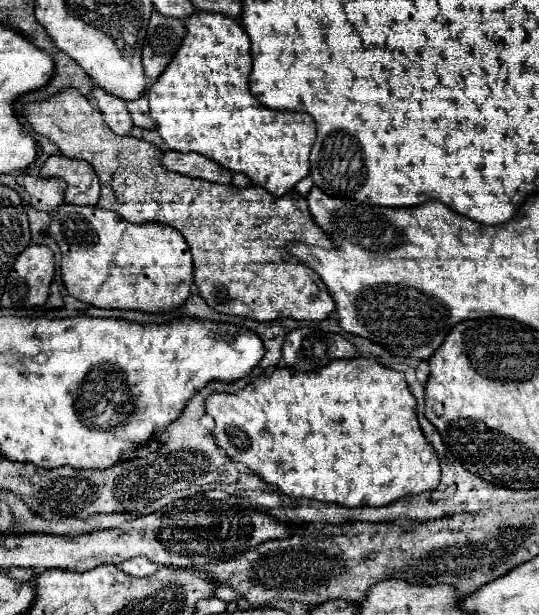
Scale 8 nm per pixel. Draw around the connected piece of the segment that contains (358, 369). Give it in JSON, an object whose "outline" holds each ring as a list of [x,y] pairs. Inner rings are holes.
{"outline":[[[352,358],[332,360],[323,368],[321,372],[291,372],[291,368],[275,368],[273,374],[261,376],[257,382],[251,386],[239,390],[239,392],[213,392],[205,400],[205,410],[209,416],[215,420],[215,430],[213,436],[217,444],[225,450],[225,454],[235,460],[243,462],[249,470],[253,470],[257,476],[261,476],[267,484],[277,486],[283,494],[293,496],[293,498],[311,498],[311,500],[321,500],[321,502],[335,502],[347,508],[359,508],[359,506],[385,506],[391,504],[403,496],[419,494],[425,490],[433,490],[439,484],[439,456],[433,450],[433,446],[425,440],[417,414],[415,414],[415,398],[411,396],[405,374],[385,368],[383,364],[377,364],[377,360],[369,358]]]}

